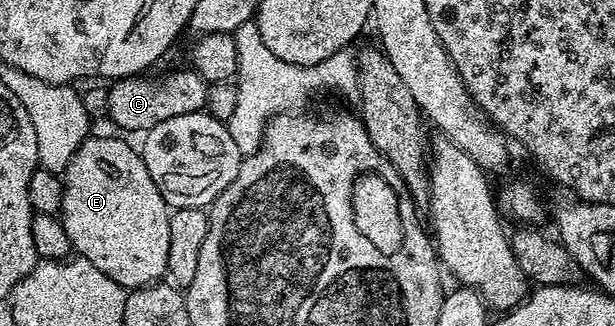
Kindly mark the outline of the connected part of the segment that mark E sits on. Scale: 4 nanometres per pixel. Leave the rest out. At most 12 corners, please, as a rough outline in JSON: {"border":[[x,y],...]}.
{"border":[[89,135],[58,216],[125,291],[167,274],[170,207],[137,150]]}

